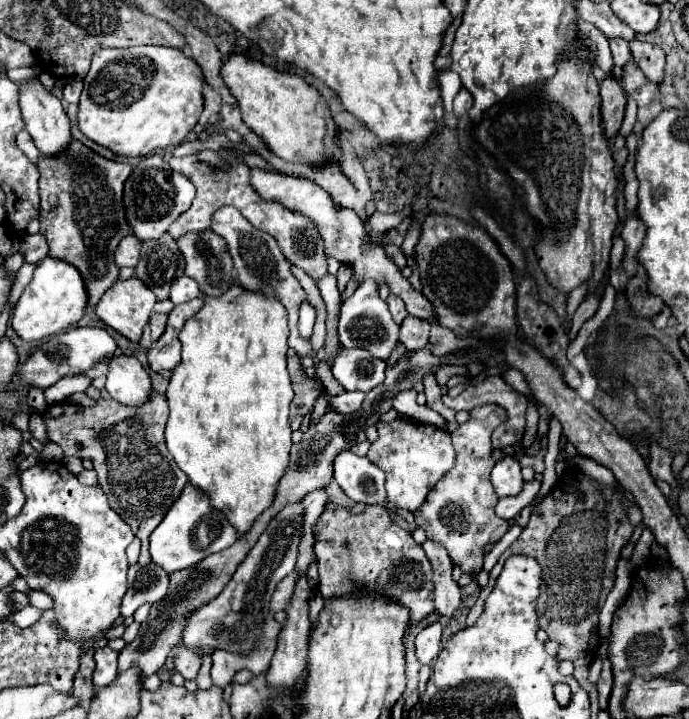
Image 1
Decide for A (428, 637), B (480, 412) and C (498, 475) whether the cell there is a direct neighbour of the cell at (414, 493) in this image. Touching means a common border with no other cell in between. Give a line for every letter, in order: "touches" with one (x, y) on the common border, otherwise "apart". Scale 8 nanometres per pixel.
A: apart
B: touches (445, 475)
C: apart

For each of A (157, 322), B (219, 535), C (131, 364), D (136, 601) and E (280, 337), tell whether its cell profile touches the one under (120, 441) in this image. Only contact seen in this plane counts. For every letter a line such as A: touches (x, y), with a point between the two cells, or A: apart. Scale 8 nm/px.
A: apart
B: touches (161, 520)
C: touches (129, 405)
D: touches (144, 565)
E: touches (166, 444)

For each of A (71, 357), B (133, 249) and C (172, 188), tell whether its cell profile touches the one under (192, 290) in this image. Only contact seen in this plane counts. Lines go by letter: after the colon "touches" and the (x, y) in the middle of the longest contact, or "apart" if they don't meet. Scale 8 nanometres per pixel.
A: apart
B: apart
C: apart

